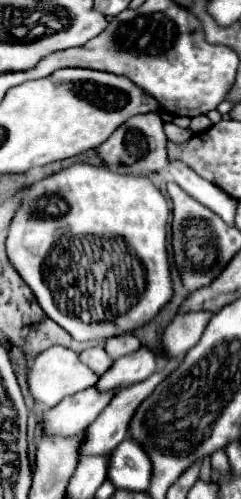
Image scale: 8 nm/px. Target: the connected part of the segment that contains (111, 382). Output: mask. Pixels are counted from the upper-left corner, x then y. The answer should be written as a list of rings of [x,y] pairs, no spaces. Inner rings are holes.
[[[140,347],[136,353],[116,359],[112,363],[112,369],[102,373],[94,387],[100,391],[128,387],[128,385],[144,381],[154,371],[156,371],[156,353],[146,347]]]

